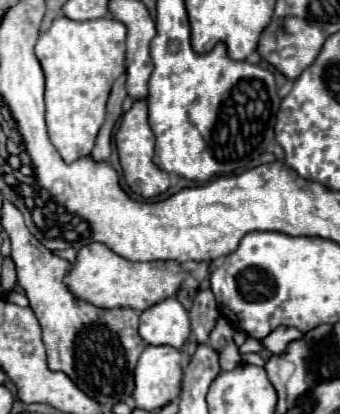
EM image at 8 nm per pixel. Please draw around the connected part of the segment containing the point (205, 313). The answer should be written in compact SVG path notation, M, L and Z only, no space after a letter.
M210 289L198 291L194 297L194 303L190 307L190 321L192 321L192 333L198 343L208 343L208 335L216 325L216 319L220 317L216 299Z

